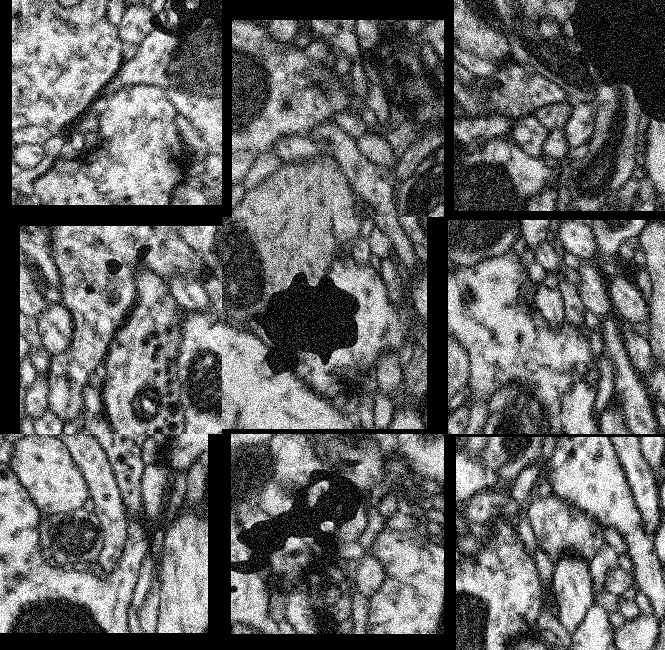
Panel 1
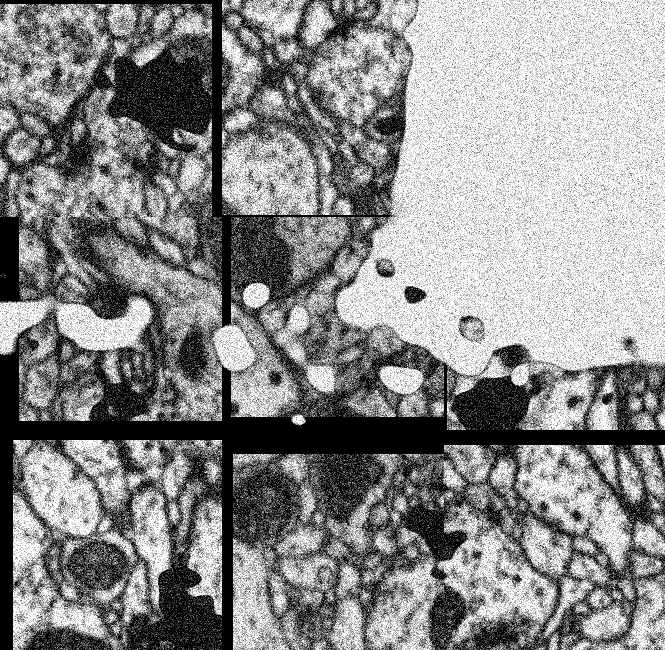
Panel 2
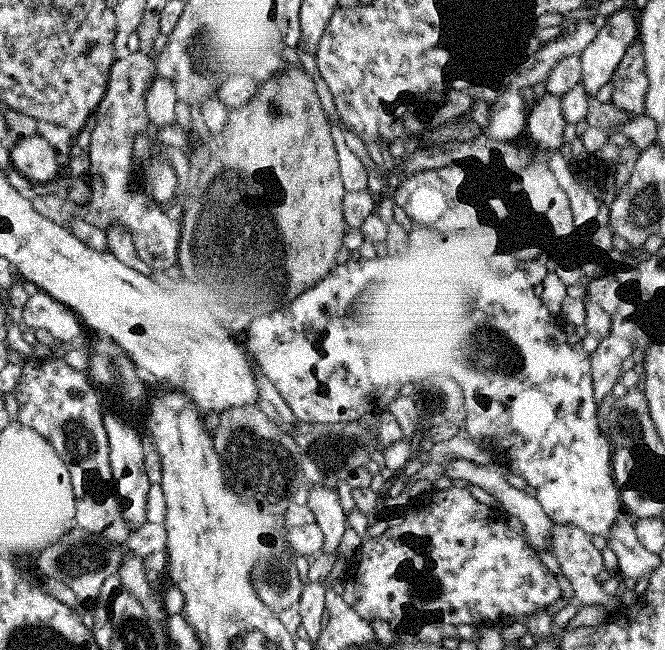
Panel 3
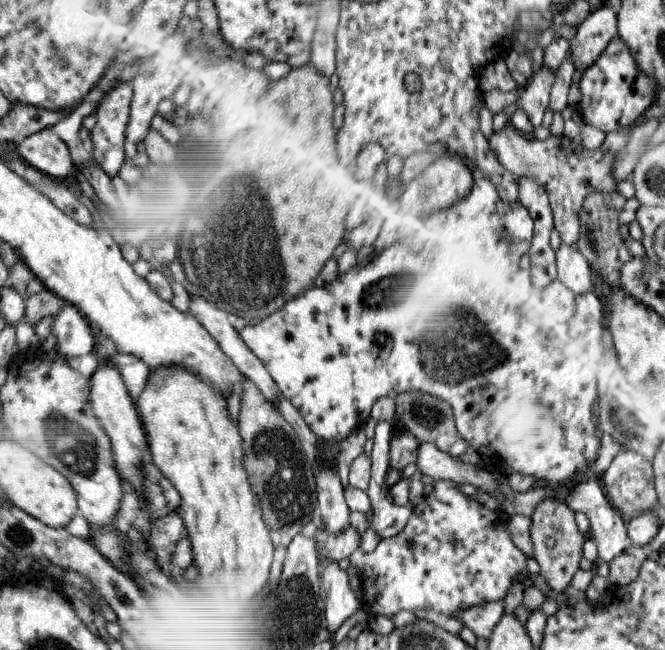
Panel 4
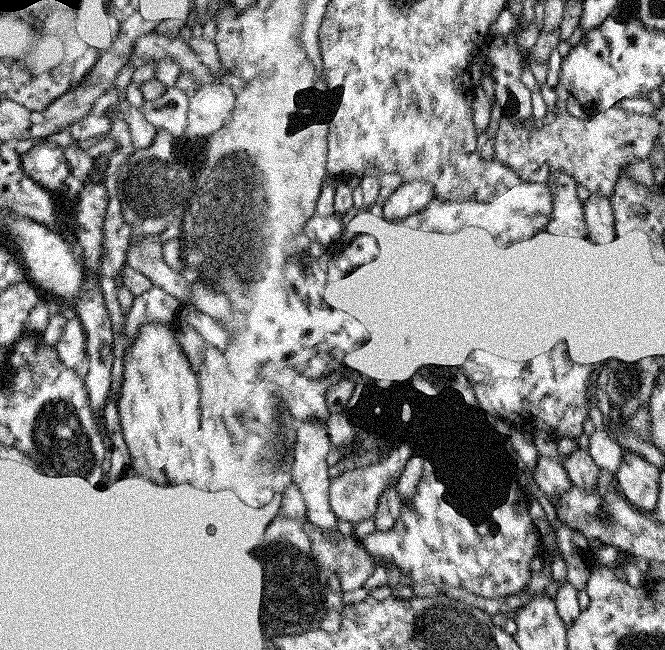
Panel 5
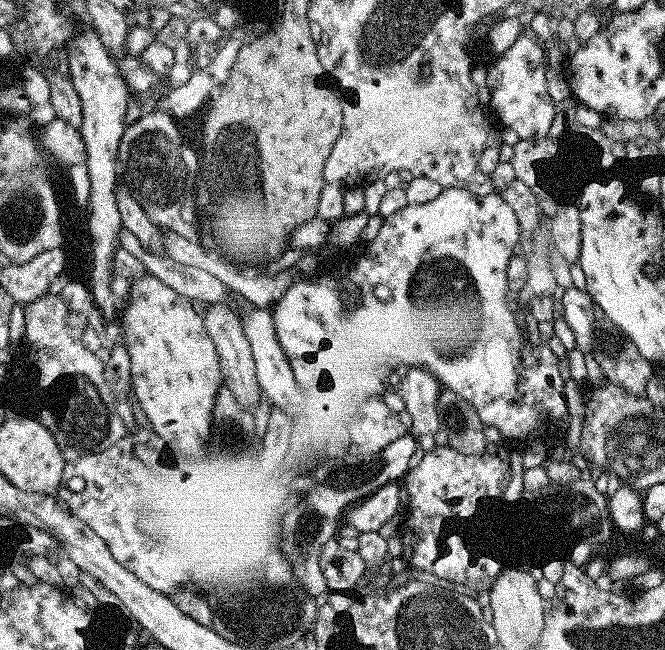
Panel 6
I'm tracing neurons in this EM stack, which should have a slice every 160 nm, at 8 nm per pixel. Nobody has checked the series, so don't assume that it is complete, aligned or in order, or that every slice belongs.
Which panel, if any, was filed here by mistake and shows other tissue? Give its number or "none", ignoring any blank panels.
none

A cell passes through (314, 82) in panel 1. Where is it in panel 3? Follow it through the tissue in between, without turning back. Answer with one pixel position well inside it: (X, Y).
(206, 46)

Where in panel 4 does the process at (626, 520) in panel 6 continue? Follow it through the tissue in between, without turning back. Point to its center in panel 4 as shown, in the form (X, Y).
(629, 481)

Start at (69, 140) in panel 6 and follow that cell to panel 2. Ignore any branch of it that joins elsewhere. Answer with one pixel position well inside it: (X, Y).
(22, 149)

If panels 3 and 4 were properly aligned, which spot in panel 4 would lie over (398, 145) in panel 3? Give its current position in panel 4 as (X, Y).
(405, 135)

